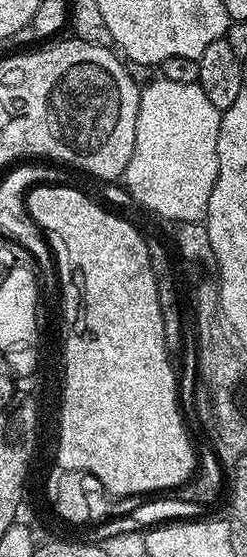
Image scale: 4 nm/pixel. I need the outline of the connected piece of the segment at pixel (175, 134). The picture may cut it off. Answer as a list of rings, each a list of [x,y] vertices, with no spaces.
[[[155,79],[140,92],[140,107],[136,115],[136,143],[132,159],[124,174],[124,182],[130,193],[146,209],[151,209],[159,218],[182,222],[201,222],[206,215],[208,199],[218,178],[218,136],[222,114],[196,85],[172,83]]]

